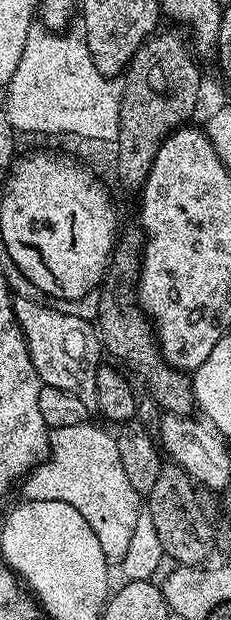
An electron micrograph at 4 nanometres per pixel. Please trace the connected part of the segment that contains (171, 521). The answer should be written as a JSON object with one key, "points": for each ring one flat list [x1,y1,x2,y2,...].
{"points":[[165,463,157,475,156,485,147,494,145,501,145,507,156,524,157,536,164,554,180,566,196,567,213,549,213,533,194,488,196,489,193,479,183,468,174,463]]}

